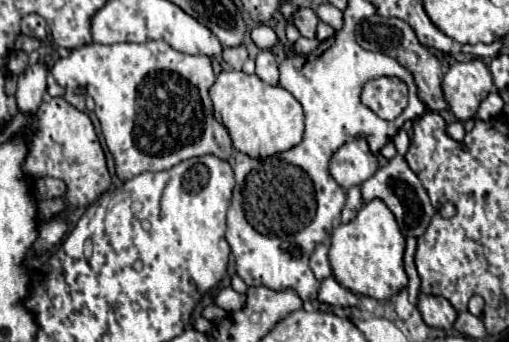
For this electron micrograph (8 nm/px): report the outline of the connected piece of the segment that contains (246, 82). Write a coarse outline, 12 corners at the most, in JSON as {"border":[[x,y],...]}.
{"border":[[221,71],[209,89],[233,147],[267,157],[303,137],[281,85]]}

